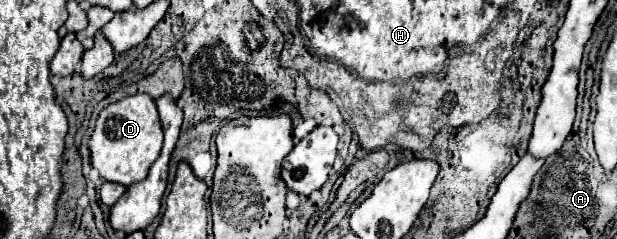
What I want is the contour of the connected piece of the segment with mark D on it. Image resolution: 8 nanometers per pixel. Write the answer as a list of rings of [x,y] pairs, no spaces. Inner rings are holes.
[[[134,94],[120,102],[106,106],[90,136],[92,166],[100,172],[104,180],[130,186],[148,176],[150,166],[160,156],[164,144],[164,130],[156,102],[148,94]]]

